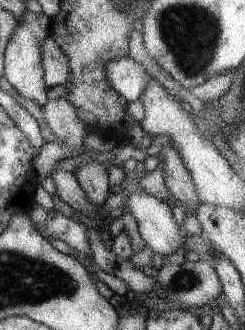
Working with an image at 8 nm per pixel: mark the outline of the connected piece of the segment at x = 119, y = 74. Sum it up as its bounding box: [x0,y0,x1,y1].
[105,56,153,103]

